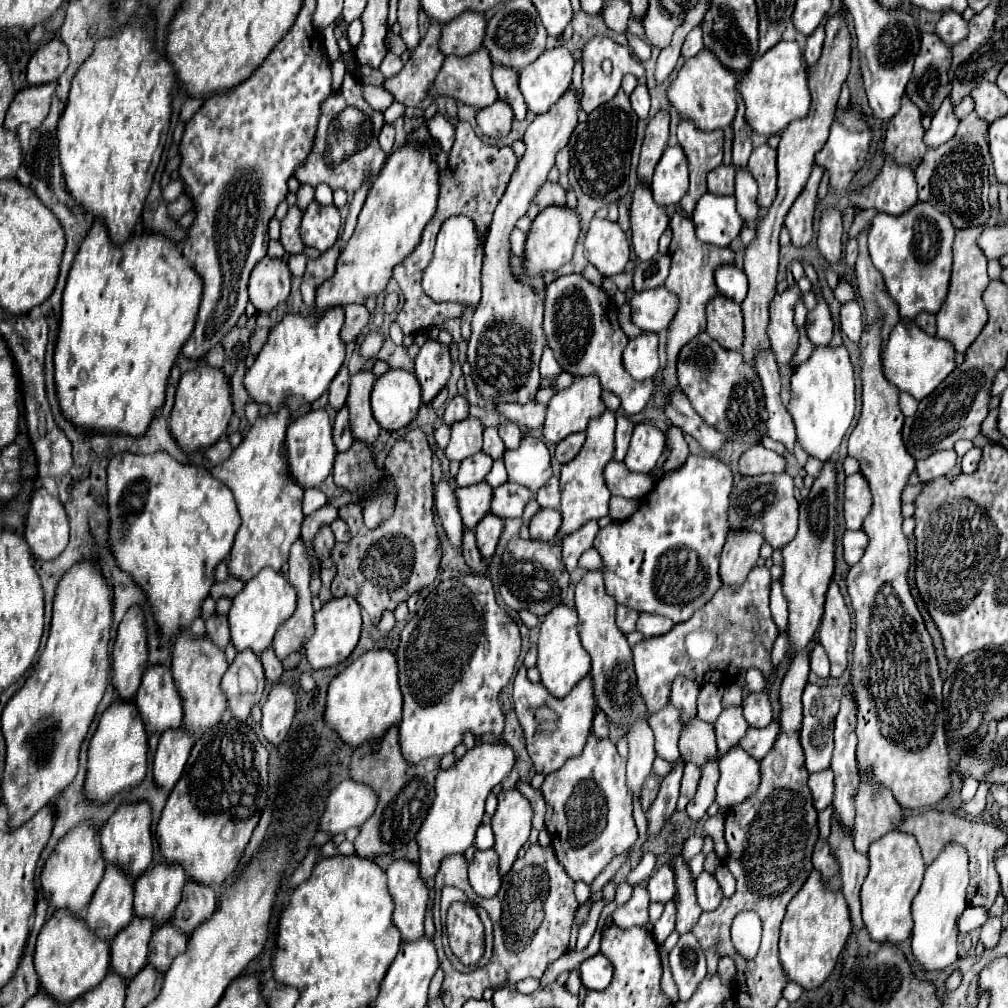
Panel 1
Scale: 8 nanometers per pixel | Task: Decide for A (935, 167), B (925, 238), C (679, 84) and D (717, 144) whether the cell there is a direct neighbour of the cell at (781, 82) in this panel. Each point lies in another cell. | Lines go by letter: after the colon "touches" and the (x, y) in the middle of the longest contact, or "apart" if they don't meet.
A: apart
B: apart
C: touches (737, 83)
D: apart

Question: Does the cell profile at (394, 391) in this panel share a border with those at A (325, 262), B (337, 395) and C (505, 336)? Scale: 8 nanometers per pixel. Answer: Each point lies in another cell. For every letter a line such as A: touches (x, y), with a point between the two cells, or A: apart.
A: apart
B: apart
C: apart

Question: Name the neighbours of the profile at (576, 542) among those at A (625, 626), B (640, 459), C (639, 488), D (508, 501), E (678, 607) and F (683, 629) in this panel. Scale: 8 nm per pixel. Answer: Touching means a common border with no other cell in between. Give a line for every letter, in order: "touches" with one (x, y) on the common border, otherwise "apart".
A: apart
B: apart
C: apart
D: apart
E: touches (595, 536)
F: apart

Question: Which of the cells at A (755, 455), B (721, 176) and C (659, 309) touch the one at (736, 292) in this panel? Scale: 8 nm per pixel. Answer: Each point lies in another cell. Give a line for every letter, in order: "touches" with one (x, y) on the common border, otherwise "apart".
A: apart
B: apart
C: apart

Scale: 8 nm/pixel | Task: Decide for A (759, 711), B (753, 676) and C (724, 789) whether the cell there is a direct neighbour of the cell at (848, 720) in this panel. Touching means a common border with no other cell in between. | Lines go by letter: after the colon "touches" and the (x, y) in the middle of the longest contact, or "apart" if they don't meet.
A: apart
B: apart
C: apart

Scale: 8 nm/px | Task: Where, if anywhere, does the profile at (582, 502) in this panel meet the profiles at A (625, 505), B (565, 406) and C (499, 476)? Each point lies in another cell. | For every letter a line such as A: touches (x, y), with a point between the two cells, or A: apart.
A: touches (608, 504)
B: touches (594, 417)
C: apart

